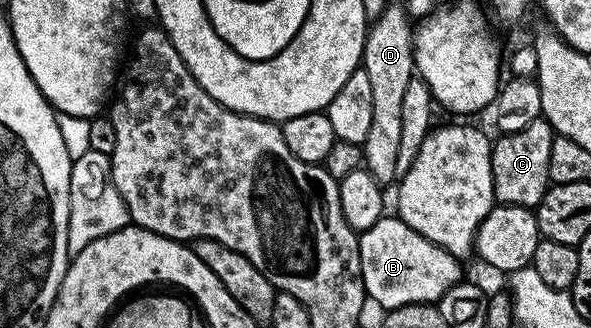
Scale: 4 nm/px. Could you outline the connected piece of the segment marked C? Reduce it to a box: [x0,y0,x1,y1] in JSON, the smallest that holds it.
[491,119,557,209]

